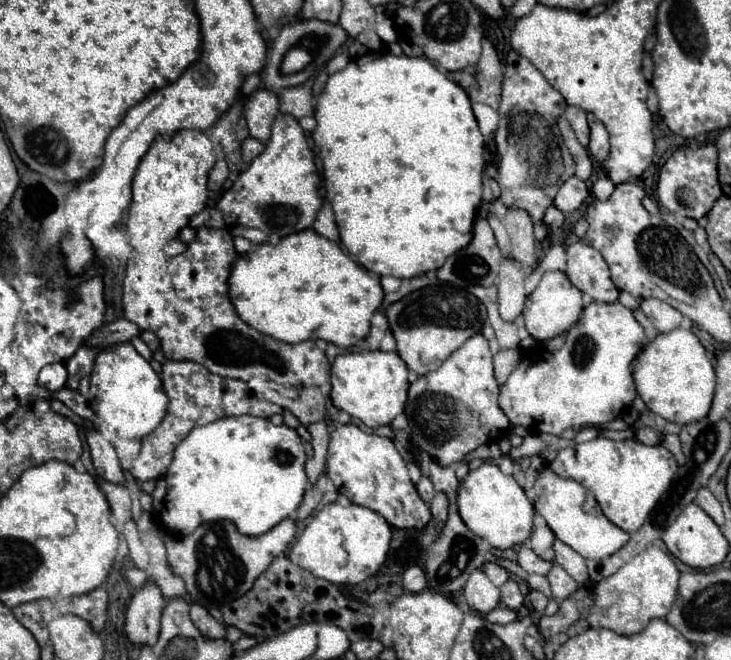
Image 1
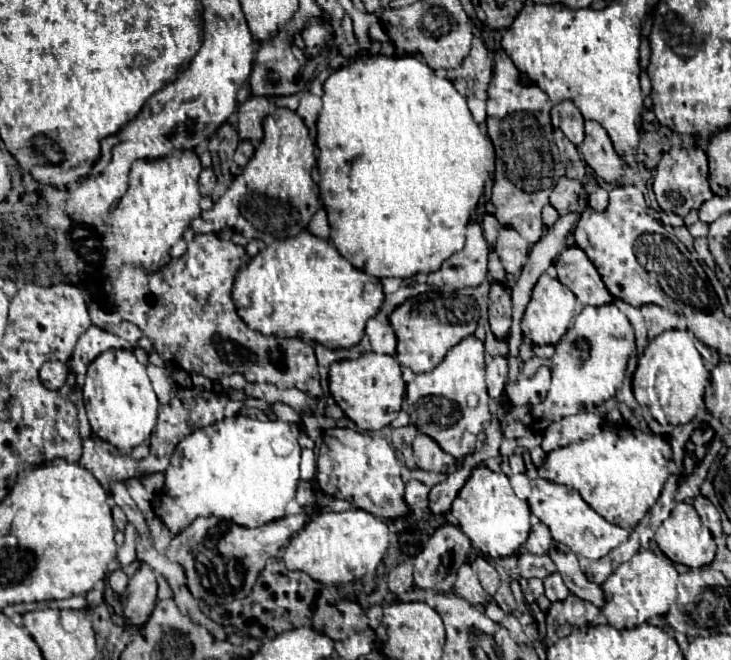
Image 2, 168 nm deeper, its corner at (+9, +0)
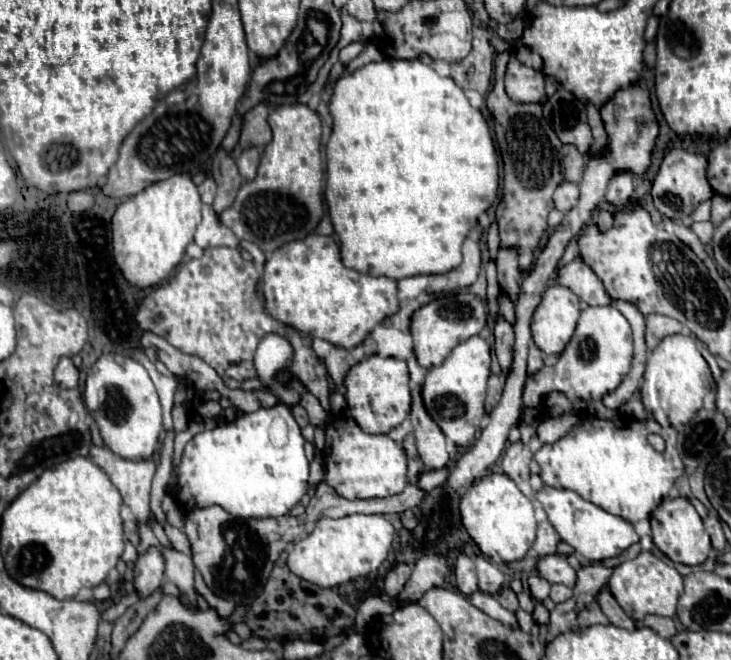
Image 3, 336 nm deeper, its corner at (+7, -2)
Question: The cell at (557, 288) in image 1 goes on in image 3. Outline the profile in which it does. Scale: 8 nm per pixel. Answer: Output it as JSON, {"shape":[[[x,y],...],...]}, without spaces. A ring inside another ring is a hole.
{"shape":[[[552,284],[540,300],[532,318],[532,338],[546,354],[560,354],[574,334],[578,322],[578,296],[566,286]]]}

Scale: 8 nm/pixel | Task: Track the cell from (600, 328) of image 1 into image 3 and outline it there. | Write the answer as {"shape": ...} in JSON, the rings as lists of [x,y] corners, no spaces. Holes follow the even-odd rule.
{"shape":[[[588,306],[582,310],[574,336],[554,366],[544,366],[526,380],[524,404],[544,408],[550,392],[562,392],[568,400],[602,400],[614,392],[628,374],[632,362],[632,332],[628,320],[614,306]]]}

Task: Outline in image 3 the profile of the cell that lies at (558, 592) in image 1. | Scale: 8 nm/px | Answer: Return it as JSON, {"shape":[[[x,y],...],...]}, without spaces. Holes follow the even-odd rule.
{"shape":[[[552,584],[550,598],[552,598],[556,604],[566,602],[568,598],[572,598],[572,588],[568,588],[568,586],[564,586],[564,584]]]}

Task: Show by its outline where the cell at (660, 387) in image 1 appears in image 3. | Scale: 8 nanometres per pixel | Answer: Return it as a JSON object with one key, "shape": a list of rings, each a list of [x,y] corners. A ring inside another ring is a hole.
{"shape":[[[672,334],[650,352],[646,370],[644,370],[640,396],[643,404],[654,404],[652,415],[663,428],[682,426],[692,420],[692,416],[700,410],[704,394],[710,388],[712,372],[696,348],[694,336]]]}

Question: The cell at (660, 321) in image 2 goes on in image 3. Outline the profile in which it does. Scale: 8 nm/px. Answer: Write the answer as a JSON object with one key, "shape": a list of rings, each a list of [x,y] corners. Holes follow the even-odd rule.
{"shape":[[[648,314],[646,316],[646,346],[648,350],[654,350],[656,344],[670,336],[682,332],[682,324],[674,318],[668,318],[664,314]]]}

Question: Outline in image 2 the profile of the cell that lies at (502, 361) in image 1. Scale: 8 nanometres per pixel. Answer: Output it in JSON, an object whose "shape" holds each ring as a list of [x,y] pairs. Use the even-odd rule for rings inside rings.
{"shape":[[[492,358],[486,370],[486,392],[490,398],[498,400],[502,396],[502,388],[506,382],[506,372],[508,372],[508,364],[506,358]]]}

